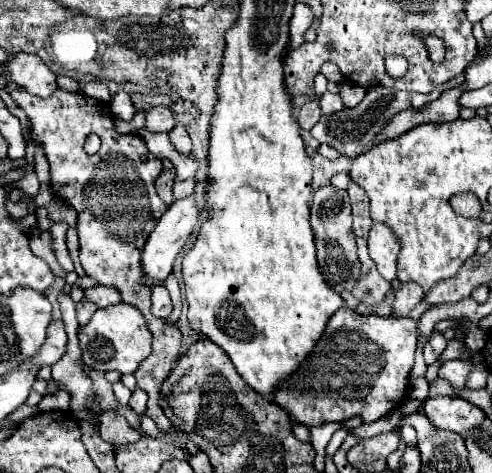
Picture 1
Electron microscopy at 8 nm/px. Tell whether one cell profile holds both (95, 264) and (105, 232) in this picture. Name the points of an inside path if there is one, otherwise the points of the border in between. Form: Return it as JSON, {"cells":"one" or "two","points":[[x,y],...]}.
{"cells":"one","points":[[102,247]]}

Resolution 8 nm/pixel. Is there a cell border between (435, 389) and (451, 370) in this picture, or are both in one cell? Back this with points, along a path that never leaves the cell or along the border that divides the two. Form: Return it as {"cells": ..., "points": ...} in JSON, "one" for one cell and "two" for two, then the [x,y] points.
{"cells":"two","points":[[438,376],[443,377],[444,379],[446,379],[446,381],[450,381],[450,383],[457,389],[458,392]]}

